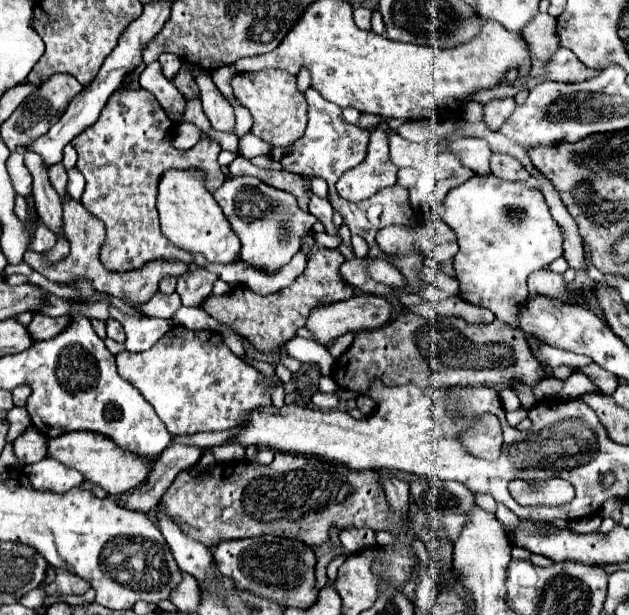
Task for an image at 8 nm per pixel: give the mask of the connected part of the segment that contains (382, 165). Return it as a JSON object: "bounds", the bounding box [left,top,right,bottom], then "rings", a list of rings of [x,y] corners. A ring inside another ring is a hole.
{"bounds":[338,130,398,202],"rings":[[[376,130],[370,136],[368,154],[364,162],[356,168],[356,172],[346,172],[338,180],[338,192],[352,202],[360,202],[364,198],[374,196],[380,188],[388,188],[396,184],[398,168],[390,160],[388,140],[384,130]]]}

